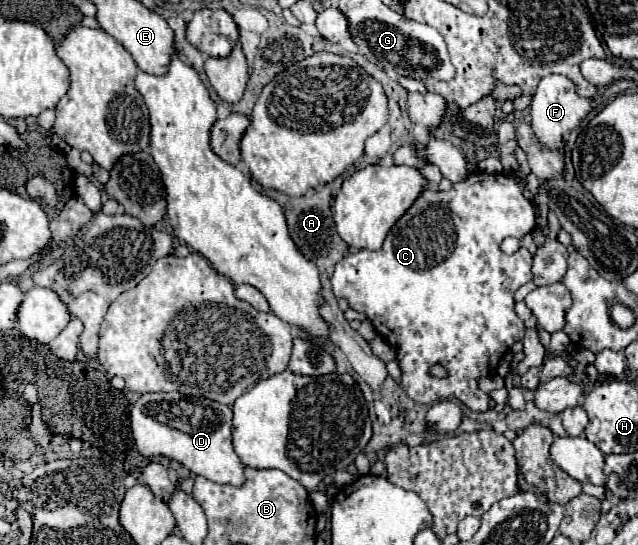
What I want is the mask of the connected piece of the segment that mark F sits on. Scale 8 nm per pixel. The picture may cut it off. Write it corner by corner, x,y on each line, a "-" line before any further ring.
546,76
540,80
538,90
532,98
530,104
530,116
532,116
532,130
538,136
538,140
548,146
550,150
560,150
564,152
564,144
566,144
566,134
570,134
572,130
576,130
580,126
580,122
592,112
592,100
590,98
582,98
576,92
576,84
572,80
568,80
566,76

